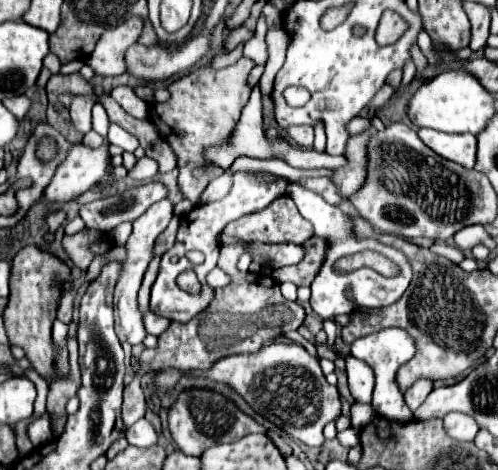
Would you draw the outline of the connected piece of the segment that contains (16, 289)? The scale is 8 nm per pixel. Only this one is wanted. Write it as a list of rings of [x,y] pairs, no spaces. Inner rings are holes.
[[[24,247],[12,263],[12,273],[10,273],[10,303],[4,311],[4,327],[6,327],[6,335],[10,339],[10,345],[18,345],[24,349],[26,359],[30,361],[30,365],[38,371],[40,377],[44,377],[46,381],[54,379],[54,343],[52,343],[52,321],[56,319],[56,307],[58,301],[62,297],[62,289],[68,285],[68,275],[70,269],[56,257],[52,257],[46,251],[40,251],[36,247]]]

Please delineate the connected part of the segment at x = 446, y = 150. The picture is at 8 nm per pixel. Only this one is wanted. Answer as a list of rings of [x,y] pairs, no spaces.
[[[418,129],[418,135],[424,141],[424,145],[428,145],[440,157],[454,161],[466,169],[474,167],[476,137],[472,133],[450,135],[450,133],[440,133],[440,131],[432,131],[432,129]]]

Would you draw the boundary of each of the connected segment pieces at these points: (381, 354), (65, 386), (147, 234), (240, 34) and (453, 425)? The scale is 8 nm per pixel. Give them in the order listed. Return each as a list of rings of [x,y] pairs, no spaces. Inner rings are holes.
[[[382,329],[368,337],[357,339],[352,343],[350,353],[356,359],[366,361],[374,369],[374,375],[376,375],[376,387],[374,387],[374,399],[372,399],[374,411],[384,415],[386,419],[392,419],[392,421],[402,421],[402,423],[410,421],[412,411],[406,407],[404,395],[396,387],[396,371],[398,371],[398,367],[408,363],[412,359],[412,355],[416,355],[416,343],[412,337],[404,329]]]
[[[77,339],[67,341],[67,349],[69,353],[69,364],[72,367],[70,371],[70,379],[60,381],[56,379],[50,385],[48,391],[48,405],[46,405],[46,413],[50,415],[50,423],[52,423],[52,435],[58,437],[64,429],[64,423],[68,419],[68,413],[65,410],[68,399],[76,397],[78,389],[81,386],[81,371],[79,365],[79,348]]]
[[[164,199],[164,201],[154,203],[142,217],[138,217],[134,221],[134,231],[132,231],[128,243],[126,243],[128,257],[126,257],[126,261],[122,261],[124,269],[122,269],[122,275],[120,275],[116,291],[114,291],[114,315],[116,315],[116,329],[118,329],[116,335],[122,343],[138,345],[146,337],[146,329],[144,329],[144,323],[142,323],[142,313],[138,309],[138,289],[140,289],[144,271],[146,271],[148,263],[152,261],[154,241],[168,227],[170,219],[172,219],[172,203],[168,199]]]
[[[240,25],[240,27],[236,27],[236,29],[230,29],[230,35],[228,35],[226,41],[224,41],[224,53],[232,51],[234,47],[238,47],[238,45],[242,45],[242,43],[246,43],[246,41],[250,41],[252,37],[254,37],[254,31],[246,29],[244,25]]]
[[[448,413],[444,417],[444,429],[450,437],[458,441],[474,441],[478,433],[478,423],[464,413]]]

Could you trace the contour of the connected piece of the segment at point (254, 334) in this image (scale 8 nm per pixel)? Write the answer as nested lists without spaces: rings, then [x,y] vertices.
[[[236,267],[226,269],[226,273],[230,275],[230,283],[222,289],[214,291],[214,299],[212,303],[200,313],[196,315],[196,319],[190,319],[188,323],[176,323],[172,321],[170,327],[158,337],[158,347],[156,349],[144,349],[140,355],[140,369],[136,373],[138,381],[144,373],[158,373],[162,369],[174,367],[174,369],[208,369],[212,367],[212,363],[228,357],[228,355],[236,355],[236,353],[254,353],[258,351],[266,341],[286,333],[286,331],[294,331],[304,323],[304,309],[300,303],[288,301],[282,297],[280,293],[280,285],[270,277],[270,275],[260,275],[260,273],[242,273]]]

